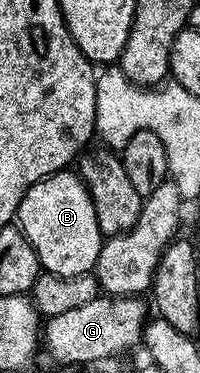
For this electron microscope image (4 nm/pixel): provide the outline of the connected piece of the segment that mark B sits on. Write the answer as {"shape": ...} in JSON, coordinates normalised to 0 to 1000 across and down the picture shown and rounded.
{"shape":[[[385,458],[265,461],[240,477],[165,493],[140,509],[140,520],[120,520],[120,531],[100,542],[80,598],[140,638],[140,649],[160,649],[190,705],[225,727],[285,740],[395,740],[485,721],[520,635],[480,595],[480,563],[430,507],[430,491],[415,488]]]}

